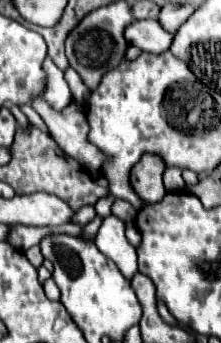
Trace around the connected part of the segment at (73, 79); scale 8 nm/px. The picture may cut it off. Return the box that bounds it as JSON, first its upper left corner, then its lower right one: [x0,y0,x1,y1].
[64,67,91,105]

